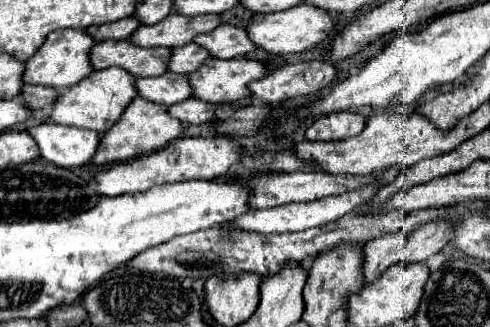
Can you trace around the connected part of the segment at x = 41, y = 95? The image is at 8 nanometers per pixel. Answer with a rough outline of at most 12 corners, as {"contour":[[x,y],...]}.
{"contour":[[45,86],[21,88],[23,104],[29,110],[53,104],[57,90]]}

